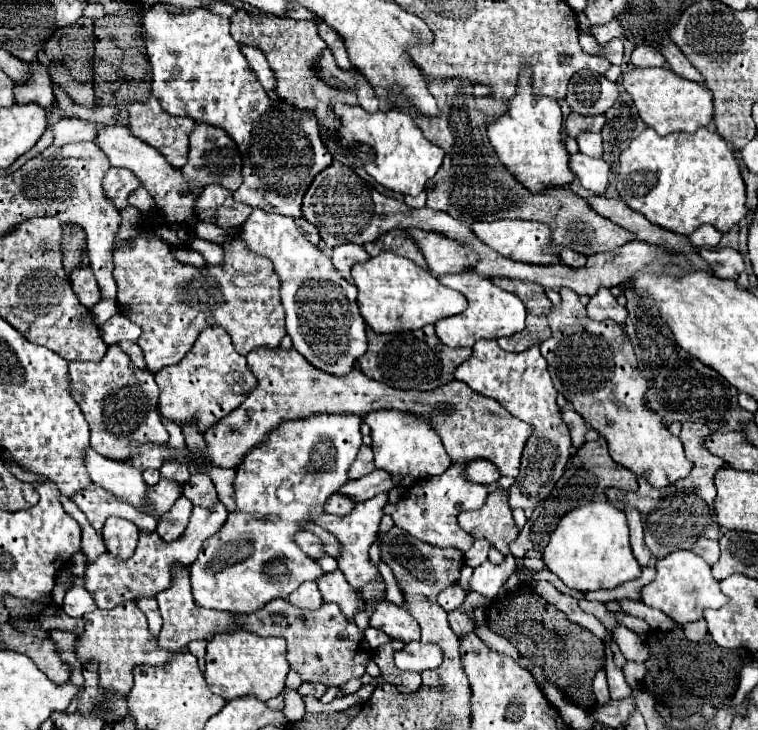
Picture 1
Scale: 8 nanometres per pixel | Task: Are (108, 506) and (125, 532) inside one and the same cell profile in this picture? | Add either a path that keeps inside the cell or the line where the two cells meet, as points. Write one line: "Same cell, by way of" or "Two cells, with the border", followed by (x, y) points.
Two cells, with the border (101, 534), (104, 523), (113, 516), (131, 521), (139, 530)

